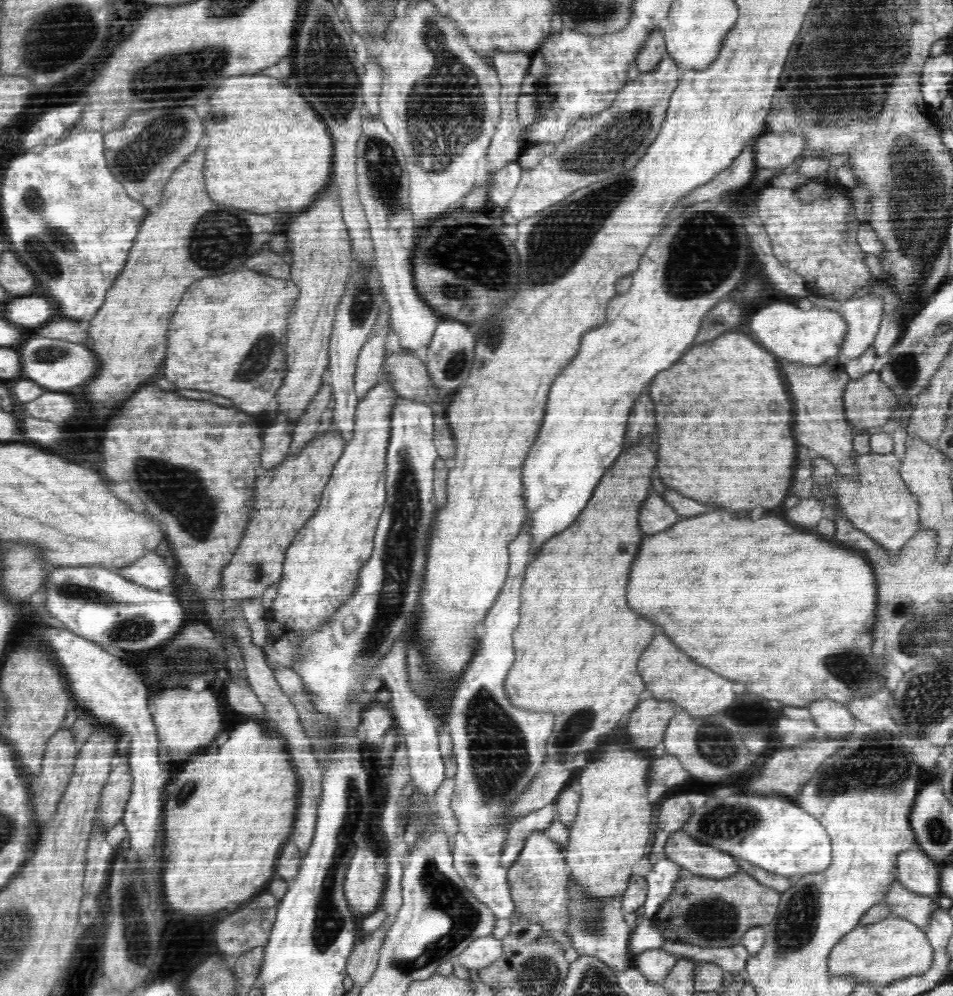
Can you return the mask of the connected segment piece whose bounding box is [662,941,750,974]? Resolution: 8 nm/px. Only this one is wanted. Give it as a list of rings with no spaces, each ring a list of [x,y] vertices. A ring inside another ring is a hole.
[[[666,941],[662,948],[678,958],[692,958],[698,962],[712,962],[724,971],[744,974],[745,964],[750,958],[747,948],[740,942],[726,947],[699,947],[693,944]]]

